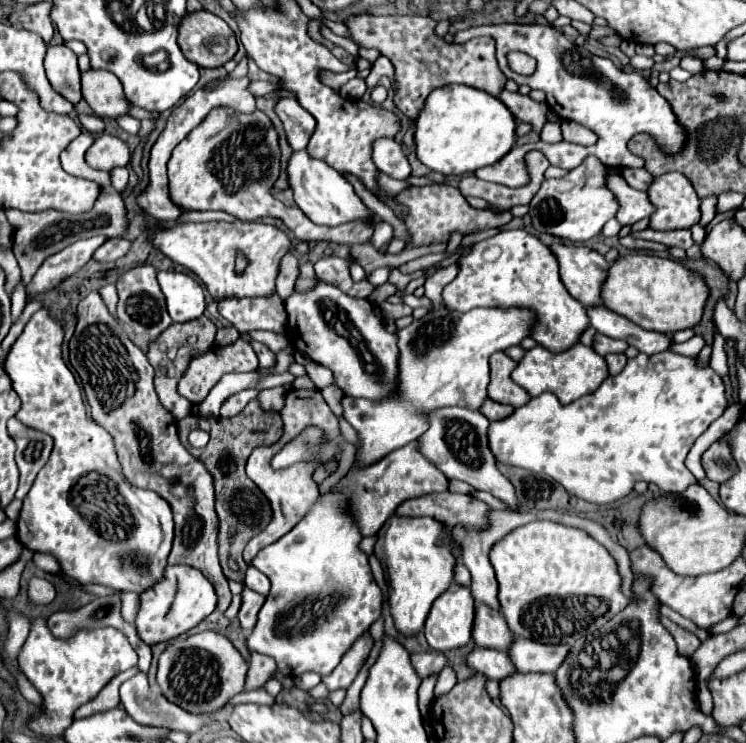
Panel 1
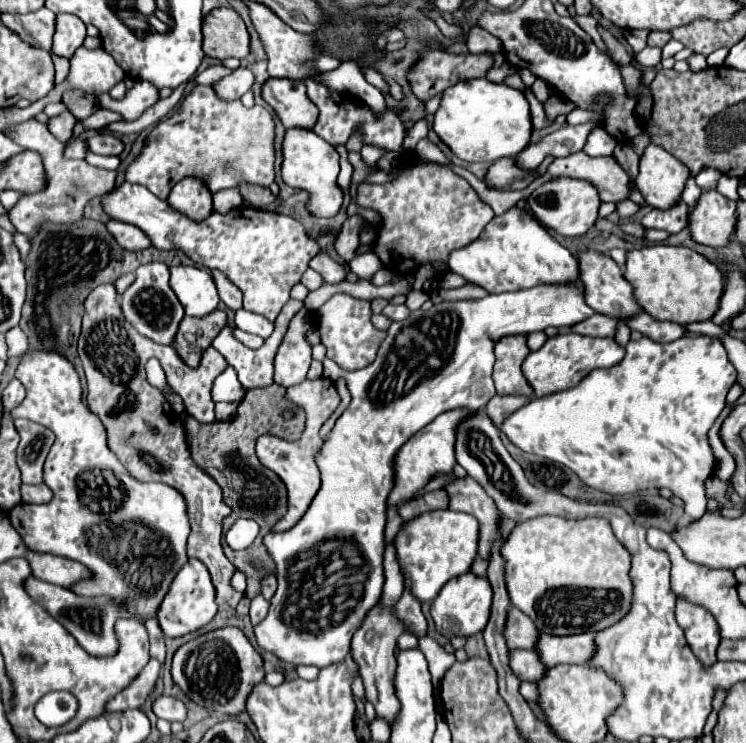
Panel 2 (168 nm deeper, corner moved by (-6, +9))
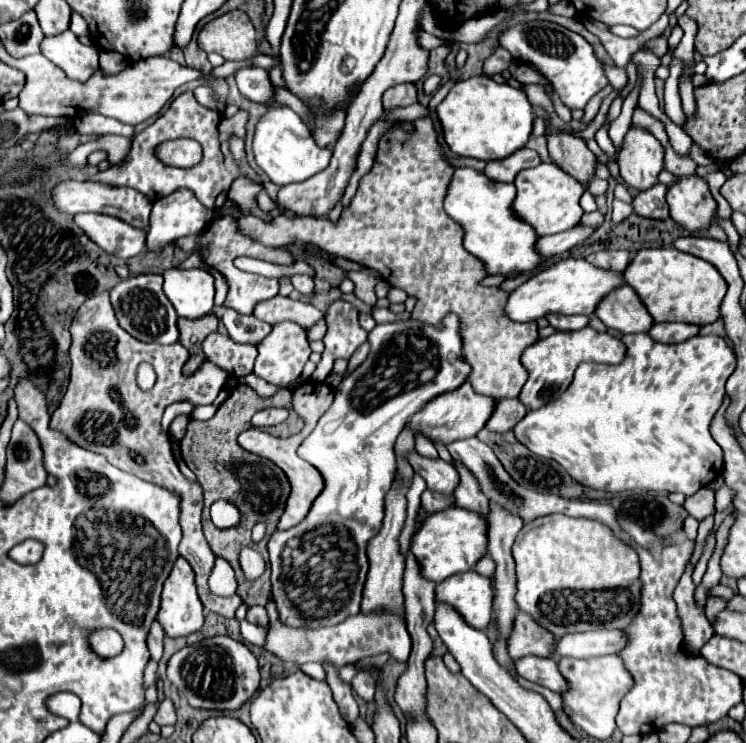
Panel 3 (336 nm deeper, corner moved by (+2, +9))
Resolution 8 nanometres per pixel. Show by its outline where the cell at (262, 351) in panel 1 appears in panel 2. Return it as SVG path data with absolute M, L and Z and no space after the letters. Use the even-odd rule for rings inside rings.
M237 310L235 312L235 326L243 332L251 332L251 334L257 334L261 338L269 338L269 334L273 334L273 324L269 320L265 320L263 316L259 314L253 314L253 312L247 312L247 310Z

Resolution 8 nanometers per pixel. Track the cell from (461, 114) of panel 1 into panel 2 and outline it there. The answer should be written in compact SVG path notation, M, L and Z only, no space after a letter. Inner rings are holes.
M471 78L445 88L431 128L457 158L467 162L511 158L529 144L533 130L527 98L519 90L489 82L487 78Z

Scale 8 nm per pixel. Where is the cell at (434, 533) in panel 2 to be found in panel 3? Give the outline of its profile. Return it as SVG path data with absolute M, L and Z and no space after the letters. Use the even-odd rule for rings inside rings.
M451 506L425 518L421 530L413 536L411 550L421 564L423 576L433 582L443 582L453 574L471 570L487 554L487 544L487 520L483 520L477 512Z

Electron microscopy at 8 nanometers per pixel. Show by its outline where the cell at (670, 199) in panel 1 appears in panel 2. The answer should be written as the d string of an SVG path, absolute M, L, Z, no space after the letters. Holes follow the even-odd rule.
M649 144L639 162L635 184L645 202L657 210L669 210L681 202L681 194L689 180L689 168L659 146Z

